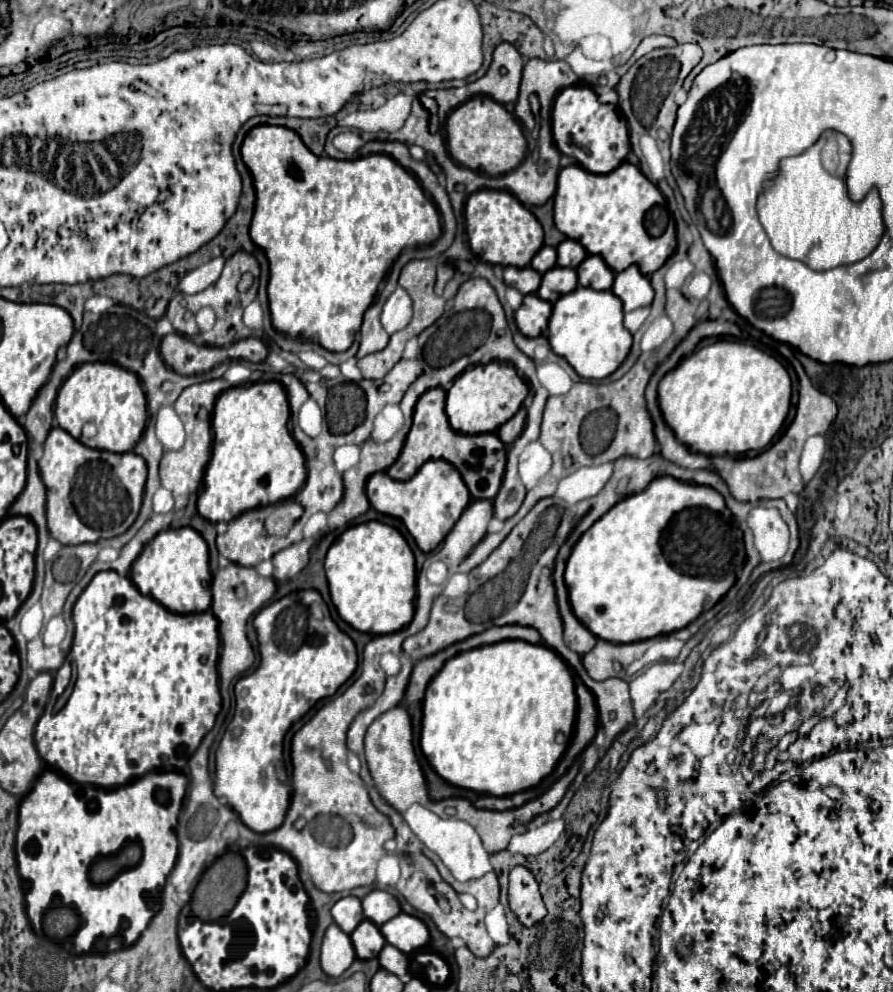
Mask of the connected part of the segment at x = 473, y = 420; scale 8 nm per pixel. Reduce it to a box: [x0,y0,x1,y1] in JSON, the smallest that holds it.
[446,361,528,433]

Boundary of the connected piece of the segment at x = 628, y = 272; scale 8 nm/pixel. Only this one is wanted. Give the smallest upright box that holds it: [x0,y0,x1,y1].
[612,265,654,311]

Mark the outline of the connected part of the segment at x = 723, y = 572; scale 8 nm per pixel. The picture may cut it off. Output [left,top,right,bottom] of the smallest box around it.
[564,477,744,643]

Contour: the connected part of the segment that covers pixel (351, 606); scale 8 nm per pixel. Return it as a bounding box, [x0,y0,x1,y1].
[326,521,416,635]

